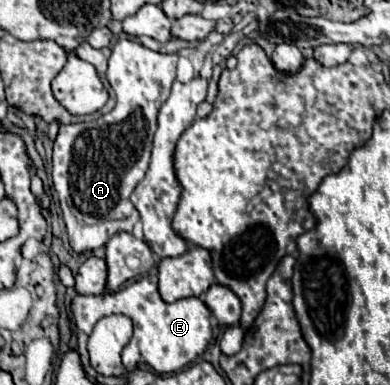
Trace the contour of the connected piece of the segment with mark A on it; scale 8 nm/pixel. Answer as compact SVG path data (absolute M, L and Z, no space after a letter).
M119 37L107 69L107 81L117 93L117 105L97 121L61 125L53 147L53 187L59 193L63 221L75 253L99 249L115 233L131 231L133 223L137 223L139 213L129 195L149 167L157 111L171 93L177 61L179 55L163 55Z

